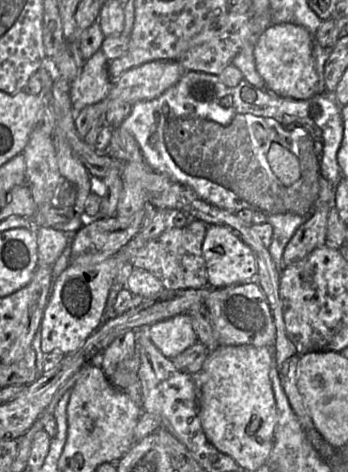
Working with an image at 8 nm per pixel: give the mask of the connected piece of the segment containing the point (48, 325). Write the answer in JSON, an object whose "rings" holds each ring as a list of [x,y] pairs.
{"rings":[[[160,209],[128,243],[111,256],[91,254],[71,257],[67,268],[54,279],[51,294],[45,307],[39,331],[44,354],[60,351],[64,355],[75,352],[102,324],[102,317],[112,285],[123,267],[148,242],[173,226],[172,217],[179,211]]]}

